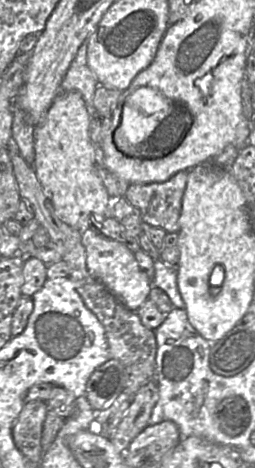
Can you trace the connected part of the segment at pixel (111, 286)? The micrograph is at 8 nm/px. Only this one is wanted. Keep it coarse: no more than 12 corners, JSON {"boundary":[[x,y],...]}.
{"boundary":[[92,228],[81,238],[90,275],[128,309],[148,299],[134,253]]}

